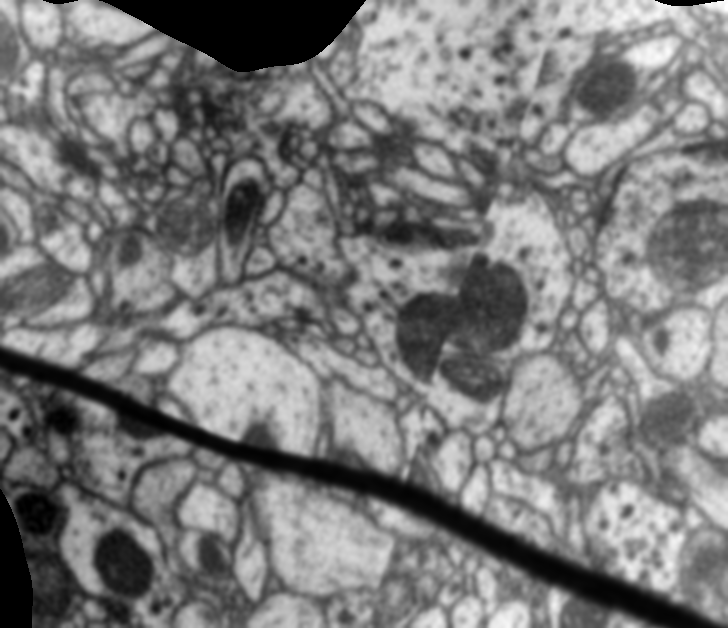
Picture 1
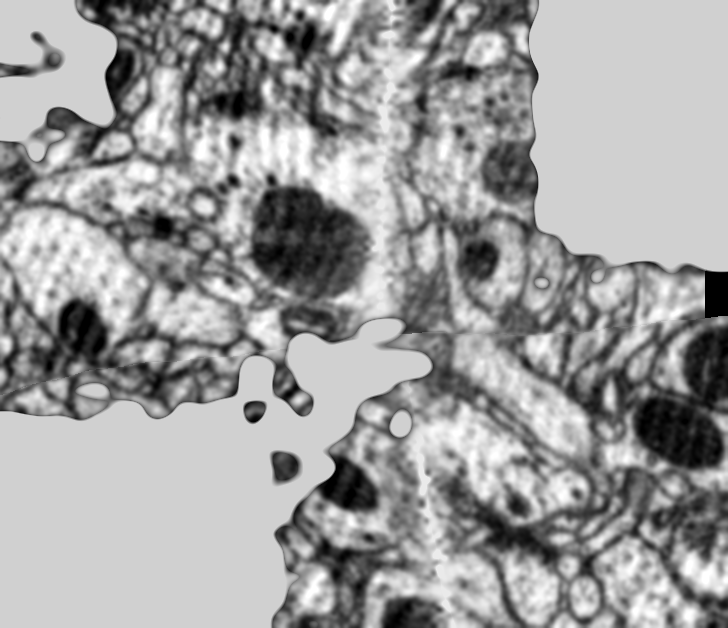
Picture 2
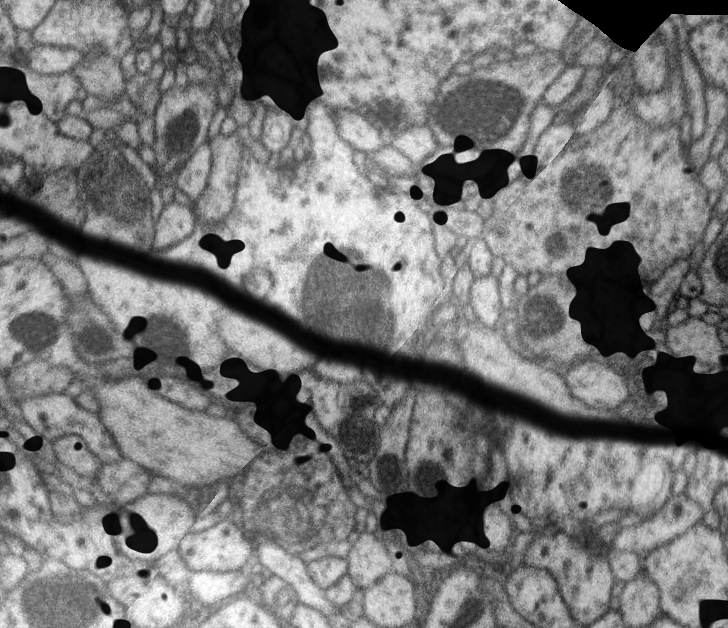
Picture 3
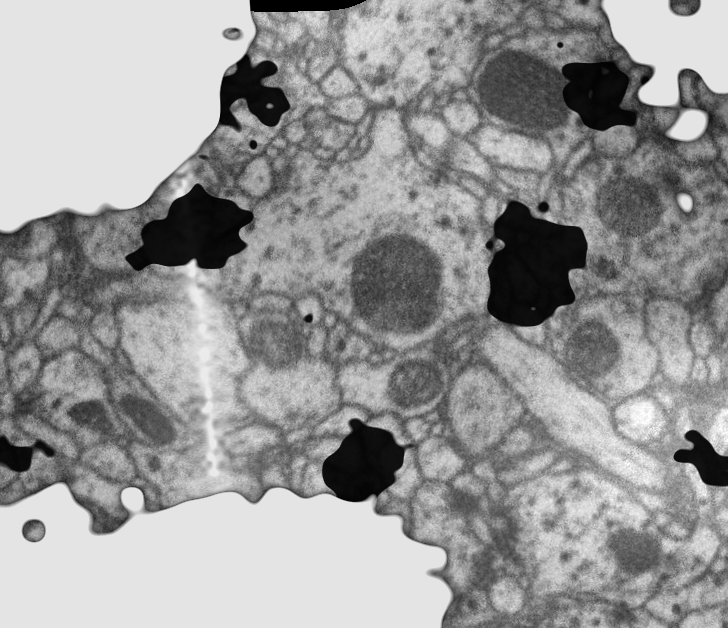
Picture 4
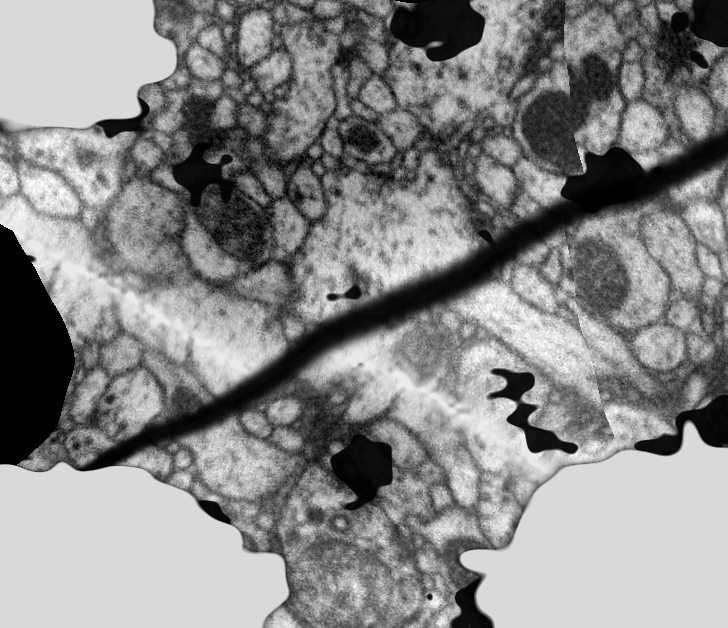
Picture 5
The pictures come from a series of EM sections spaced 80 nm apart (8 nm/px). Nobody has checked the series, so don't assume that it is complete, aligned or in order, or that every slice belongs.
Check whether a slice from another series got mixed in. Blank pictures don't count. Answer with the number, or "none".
none

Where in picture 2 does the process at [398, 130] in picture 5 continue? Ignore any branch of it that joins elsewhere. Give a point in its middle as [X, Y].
[209, 25]

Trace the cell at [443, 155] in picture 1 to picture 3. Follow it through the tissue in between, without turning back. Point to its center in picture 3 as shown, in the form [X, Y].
[353, 126]

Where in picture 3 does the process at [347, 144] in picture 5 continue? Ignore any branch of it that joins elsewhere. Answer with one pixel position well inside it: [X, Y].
[276, 132]

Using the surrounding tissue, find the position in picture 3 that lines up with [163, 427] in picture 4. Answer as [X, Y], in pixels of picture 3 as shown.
[105, 335]

